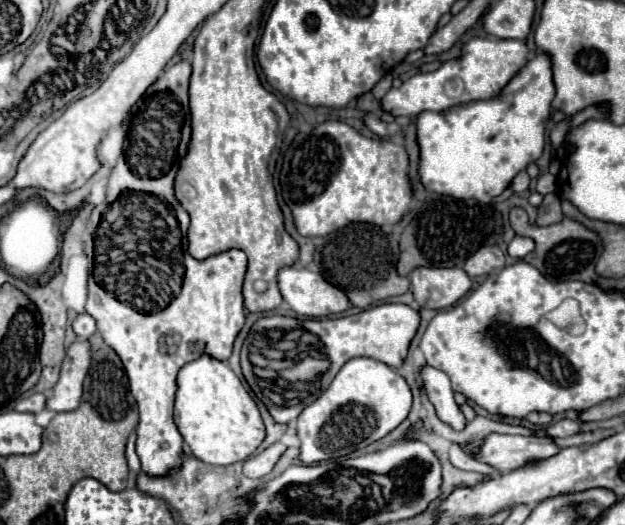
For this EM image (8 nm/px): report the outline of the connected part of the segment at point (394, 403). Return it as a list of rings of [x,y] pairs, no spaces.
[[[353,358],[339,370],[331,386],[299,414],[297,436],[301,440],[301,460],[309,466],[319,460],[349,456],[397,428],[409,410],[411,388],[403,376],[373,358]]]

